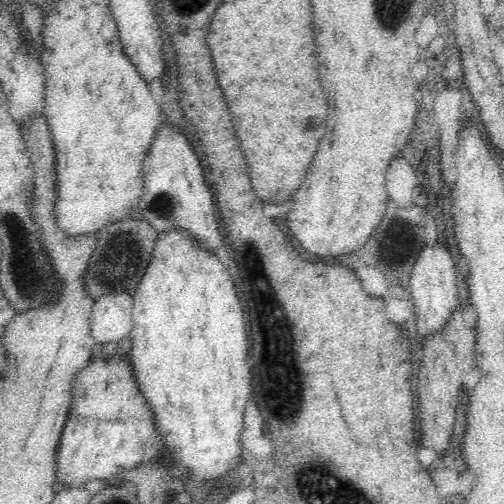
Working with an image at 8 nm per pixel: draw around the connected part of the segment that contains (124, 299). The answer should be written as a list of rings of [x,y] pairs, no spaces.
[[[126,292],[104,294],[94,302],[90,332],[97,349],[106,343],[118,343],[133,329],[133,298]]]

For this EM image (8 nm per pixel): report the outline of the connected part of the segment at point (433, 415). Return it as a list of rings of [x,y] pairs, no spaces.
[[[458,308],[452,313],[451,319],[445,327],[435,335],[423,342],[424,358],[419,368],[419,381],[415,384],[415,390],[419,399],[420,424],[422,448],[432,448],[437,456],[446,456],[448,446],[452,446],[452,438],[461,424],[462,413],[458,406],[458,400],[463,394],[462,380],[474,367],[475,339],[474,329],[464,325],[462,310]]]

